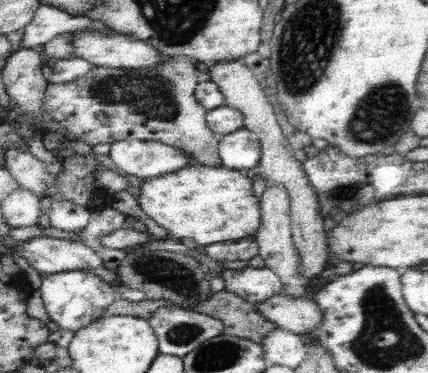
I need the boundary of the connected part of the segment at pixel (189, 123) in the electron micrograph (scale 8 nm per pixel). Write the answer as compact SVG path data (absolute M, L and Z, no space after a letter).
M167 56L164 57L163 62L156 65L157 67L147 69L127 69L127 68L109 68L109 67L92 67L91 71L87 72L87 75L79 77L79 79L71 80L67 83L61 83L53 85L47 83L47 89L45 91L45 98L47 98L47 111L51 114L51 117L58 121L61 126L65 127L67 131L71 132L71 135L75 135L79 141L88 143L93 147L97 143L110 143L113 144L119 140L124 139L142 139L142 140L161 140L163 143L171 144L175 147L183 147L183 150L187 151L187 155L191 155L191 158L195 160L195 163L205 166L213 166L220 164L220 157L217 152L217 145L220 137L213 133L213 130L207 127L207 115L208 109L203 107L195 98L195 89L200 83L197 81L197 67L195 63L186 61L185 59L170 59Z

